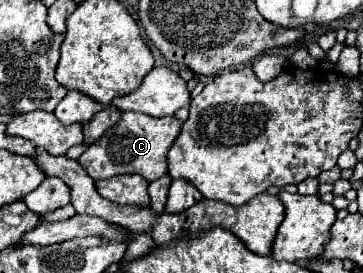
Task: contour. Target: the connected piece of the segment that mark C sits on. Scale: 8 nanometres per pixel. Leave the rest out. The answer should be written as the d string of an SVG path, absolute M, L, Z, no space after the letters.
M123 112L121 120L111 126L95 144L91 144L77 162L93 180L105 180L117 174L139 174L147 182L153 182L167 174L167 152L179 136L181 126L183 122L175 116L151 118L147 114Z

